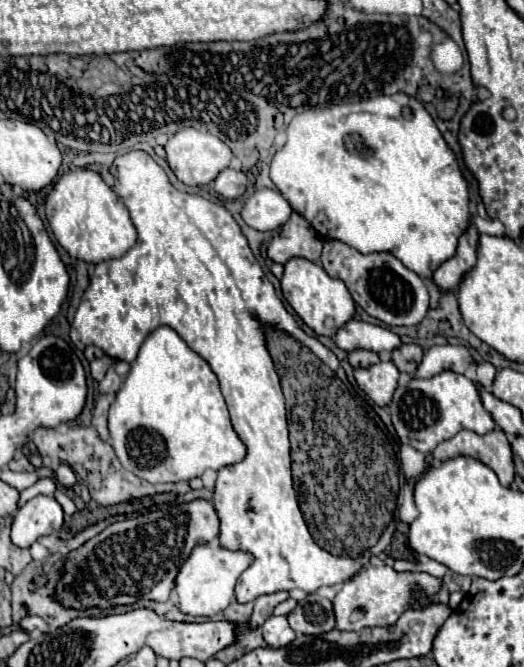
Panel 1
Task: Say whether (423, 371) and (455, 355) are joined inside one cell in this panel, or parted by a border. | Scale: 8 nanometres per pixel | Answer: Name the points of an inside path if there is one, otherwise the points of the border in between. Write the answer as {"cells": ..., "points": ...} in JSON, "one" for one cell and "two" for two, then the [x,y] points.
{"cells":"one","points":[[438,357]]}

